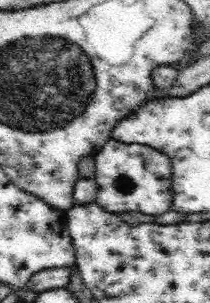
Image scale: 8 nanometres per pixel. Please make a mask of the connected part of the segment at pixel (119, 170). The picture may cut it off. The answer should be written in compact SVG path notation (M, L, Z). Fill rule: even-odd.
M110 138L95 154L95 202L110 213L138 211L158 216L171 210L172 173L170 157L148 145L126 144Z

